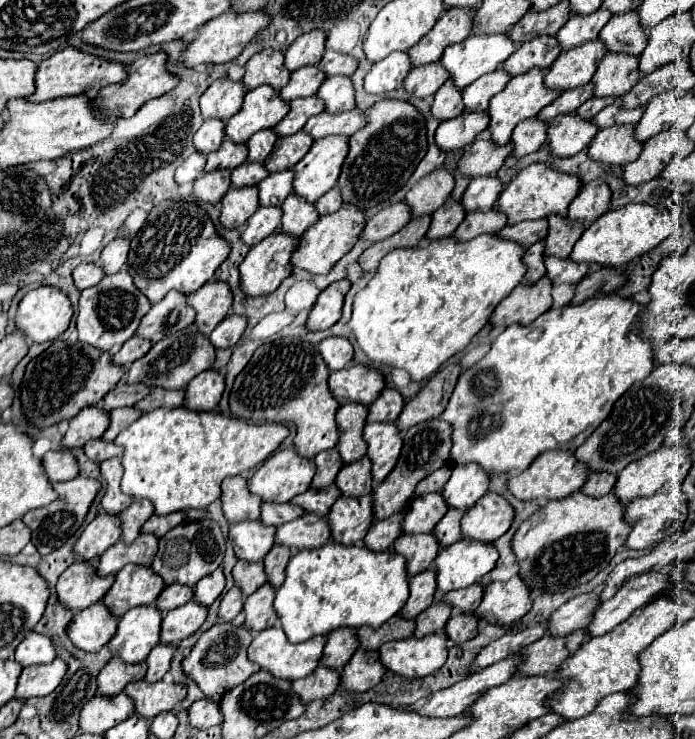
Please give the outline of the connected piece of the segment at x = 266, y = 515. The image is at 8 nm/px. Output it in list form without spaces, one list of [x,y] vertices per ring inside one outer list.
[[[264,502],[262,504],[262,516],[260,520],[266,526],[282,526],[290,520],[296,520],[304,514],[304,510],[300,506],[292,506],[292,502],[282,502],[282,504],[274,504],[274,502]]]

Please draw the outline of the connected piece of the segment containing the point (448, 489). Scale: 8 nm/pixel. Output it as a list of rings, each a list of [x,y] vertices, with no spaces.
[[[470,462],[452,470],[452,476],[442,490],[442,496],[450,508],[468,510],[484,492],[488,492],[488,484],[490,476],[484,474],[484,470],[476,466],[476,462]]]

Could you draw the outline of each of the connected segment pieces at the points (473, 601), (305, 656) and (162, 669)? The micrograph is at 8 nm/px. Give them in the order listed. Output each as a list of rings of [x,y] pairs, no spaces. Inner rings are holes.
[[[472,584],[464,590],[452,590],[452,594],[444,596],[444,600],[448,604],[452,604],[456,610],[474,612],[478,608],[478,604],[482,602],[482,596],[484,596],[484,588],[480,584]]]
[[[272,626],[266,628],[262,632],[258,632],[248,648],[248,658],[256,664],[260,664],[262,670],[268,670],[272,674],[276,674],[276,678],[288,678],[288,680],[296,680],[296,678],[304,678],[308,674],[314,672],[314,668],[320,664],[322,658],[322,650],[326,646],[326,638],[310,638],[308,642],[300,642],[300,644],[292,644],[286,636],[284,630],[280,626]]]
[[[158,644],[152,648],[152,652],[146,658],[146,662],[148,662],[146,680],[148,682],[158,682],[164,678],[164,674],[170,668],[170,662],[172,662],[176,648],[178,648],[178,644]]]

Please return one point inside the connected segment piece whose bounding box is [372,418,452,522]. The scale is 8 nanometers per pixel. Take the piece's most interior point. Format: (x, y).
(426, 446)

